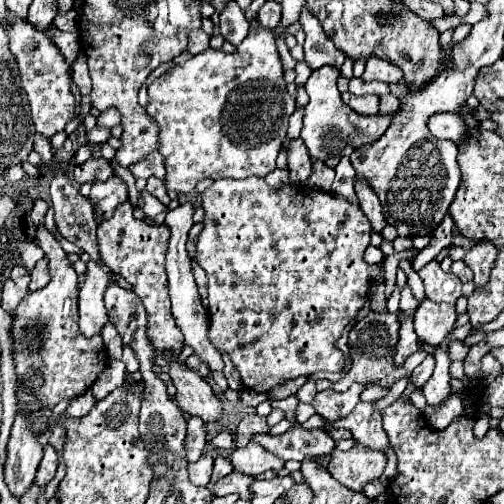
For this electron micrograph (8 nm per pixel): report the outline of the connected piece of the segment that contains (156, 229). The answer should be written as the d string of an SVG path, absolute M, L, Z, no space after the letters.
M125 202L119 206L119 210L115 210L115 218L103 222L103 226L97 228L97 242L101 260L117 276L123 276L133 286L133 292L141 298L149 316L147 334L157 350L155 358L163 358L163 350L175 350L175 354L179 354L185 344L181 330L175 326L175 320L171 318L171 302L167 298L167 274L165 274L165 254L169 242L167 226L165 224L149 226L143 220L135 220L131 204Z

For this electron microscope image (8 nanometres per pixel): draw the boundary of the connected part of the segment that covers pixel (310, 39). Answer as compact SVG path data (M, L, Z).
M305 8L303 14L299 18L299 24L305 32L305 62L311 70L317 70L325 64L337 66L341 68L343 64L343 54L339 50L335 50L335 44L331 44L331 40L321 32L323 28L319 26L319 20L315 16L311 16Z

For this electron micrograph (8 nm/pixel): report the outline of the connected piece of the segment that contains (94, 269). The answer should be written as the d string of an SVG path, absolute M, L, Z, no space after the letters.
M87 262L87 278L79 292L79 328L87 336L101 334L101 328L107 322L103 294L111 280L113 272L103 262Z

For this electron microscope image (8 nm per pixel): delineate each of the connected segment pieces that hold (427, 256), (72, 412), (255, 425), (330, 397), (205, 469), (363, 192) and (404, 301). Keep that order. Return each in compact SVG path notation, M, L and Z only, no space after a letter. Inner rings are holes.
M447 212L441 224L437 226L430 236L429 244L412 261L412 268L416 272L433 260L443 248L451 244L453 228L453 220L451 220L451 216Z
M87 390L85 394L81 394L79 398L73 398L71 404L65 410L65 416L69 418L83 418L89 414L89 410L95 406L95 398L91 394L91 390Z
M249 414L241 420L241 424L237 428L235 444L237 444L237 448L245 448L255 434L267 434L267 432L269 432L269 426L267 426L265 418L257 416L257 414Z
M351 386L349 390L345 392L335 392L335 390L323 390L323 392L317 392L315 400L311 402L315 412L319 416L323 416L325 420L339 420L339 418L345 418L359 402L359 394L363 392L365 386Z
M203 454L197 462L189 464L187 470L189 470L189 480L195 486L207 486L211 470L213 470L213 456L211 454Z
M357 182L355 192L357 192L359 206L361 206L363 214L371 222L371 230L381 232L387 222L383 222L383 212L381 212L381 206L379 206L379 198L375 198L375 194L371 194L371 190L367 190L367 186L363 186L363 182Z
M405 284L403 292L401 292L401 312L405 312L405 314L413 314L415 308L417 308L417 304L419 304L419 302L413 298L409 286Z

